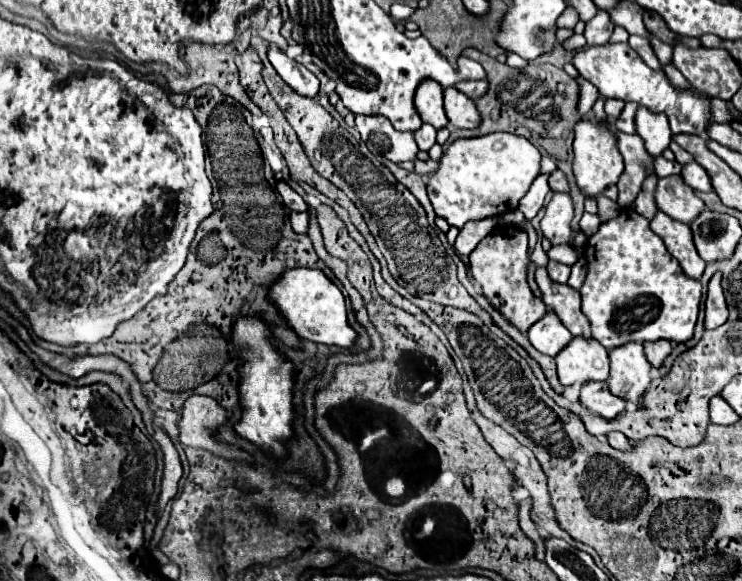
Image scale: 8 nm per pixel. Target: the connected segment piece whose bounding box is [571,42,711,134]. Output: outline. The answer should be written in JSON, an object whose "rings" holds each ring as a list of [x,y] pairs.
{"rings":[[[627,42],[581,48],[573,54],[571,62],[577,68],[577,72],[599,90],[601,96],[621,98],[625,102],[637,102],[641,106],[647,106],[653,112],[667,114],[673,134],[681,134],[681,132],[683,134],[705,134],[707,122],[711,120],[707,98],[703,98],[703,94],[699,92],[675,90],[669,84],[665,72],[651,70]]]}

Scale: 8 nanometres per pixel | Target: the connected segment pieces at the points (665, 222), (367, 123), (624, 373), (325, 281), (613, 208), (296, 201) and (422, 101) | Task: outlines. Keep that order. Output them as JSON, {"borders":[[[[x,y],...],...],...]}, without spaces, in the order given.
{"borders":[[[[657,212],[651,220],[651,230],[665,242],[669,254],[679,260],[683,272],[689,278],[701,278],[705,270],[705,260],[701,260],[701,256],[697,254],[691,228],[687,224],[677,222],[663,212]]],[[[355,116],[355,126],[361,140],[373,154],[383,154],[391,162],[405,162],[417,158],[417,144],[411,132],[399,132],[385,116]]],[[[629,342],[609,350],[611,372],[607,378],[607,386],[615,396],[627,398],[633,404],[641,402],[643,392],[651,382],[651,364],[645,358],[643,344]]],[[[293,268],[285,272],[273,284],[271,300],[279,306],[289,326],[293,326],[303,340],[339,346],[339,348],[351,348],[359,340],[359,334],[347,322],[347,304],[343,292],[321,270]]],[[[601,194],[601,198],[597,198],[597,202],[599,202],[599,218],[601,218],[601,222],[613,218],[613,216],[621,210],[621,208],[617,206],[617,202],[609,200],[609,198],[603,196],[603,194]]],[[[277,182],[277,190],[279,190],[279,194],[283,196],[283,202],[285,202],[285,206],[289,208],[289,210],[295,210],[295,212],[307,212],[307,204],[305,204],[305,200],[287,184],[287,182]]],[[[421,80],[415,92],[415,108],[421,114],[423,122],[435,128],[447,126],[447,116],[443,110],[443,88],[435,80]]]]}

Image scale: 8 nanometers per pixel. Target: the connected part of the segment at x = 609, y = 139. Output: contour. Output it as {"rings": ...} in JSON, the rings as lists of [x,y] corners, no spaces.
{"rings":[[[581,118],[575,124],[575,142],[573,142],[573,172],[579,188],[585,196],[599,196],[607,186],[617,184],[623,172],[623,156],[617,148],[617,132],[613,130],[611,120],[595,120],[595,118]]]}

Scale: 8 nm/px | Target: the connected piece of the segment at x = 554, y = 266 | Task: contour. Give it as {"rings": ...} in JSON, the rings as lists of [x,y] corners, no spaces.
{"rings":[[[549,260],[549,264],[547,264],[547,272],[549,272],[549,276],[551,276],[555,282],[565,284],[567,278],[569,278],[569,274],[571,274],[571,268],[569,268],[567,264],[561,264],[561,262],[555,262],[555,260]]]}

